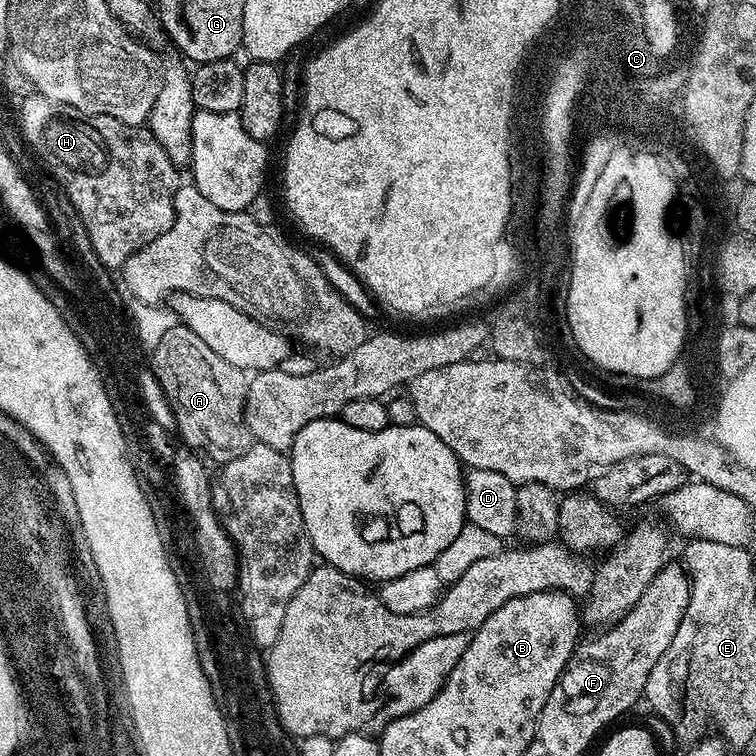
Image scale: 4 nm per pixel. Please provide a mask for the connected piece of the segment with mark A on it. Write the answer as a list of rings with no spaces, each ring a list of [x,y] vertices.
[[[172,326],[151,349],[150,365],[176,418],[179,437],[188,448],[205,452],[217,466],[242,456],[254,443],[244,420],[244,403],[249,377],[245,369],[230,366],[226,358],[214,354],[194,330]]]

